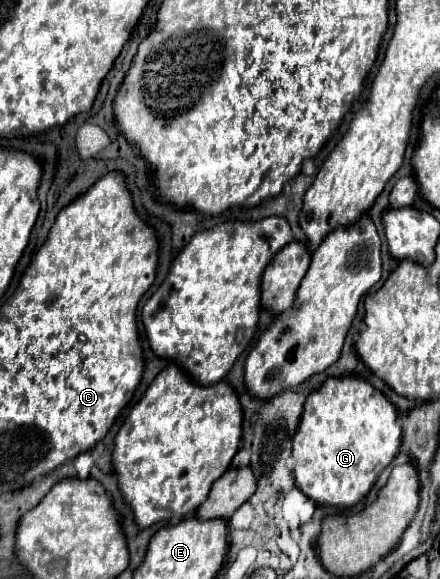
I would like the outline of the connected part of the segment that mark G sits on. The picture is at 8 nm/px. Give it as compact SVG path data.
M353 374L327 378L307 396L293 438L295 484L317 504L353 506L399 452L401 432L397 408L369 380Z

